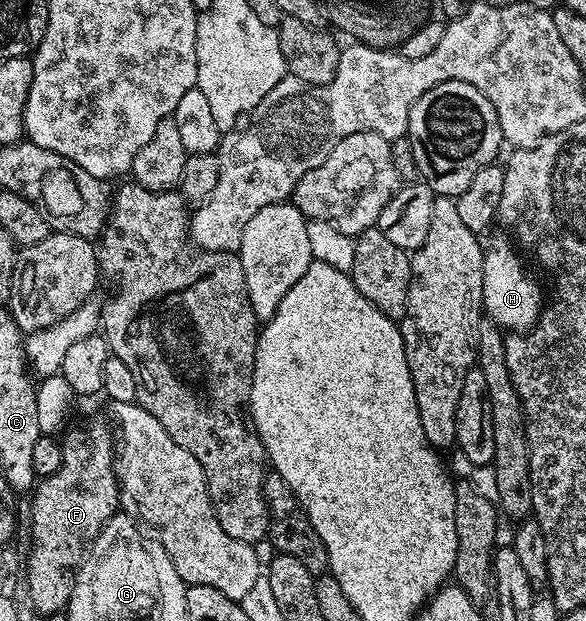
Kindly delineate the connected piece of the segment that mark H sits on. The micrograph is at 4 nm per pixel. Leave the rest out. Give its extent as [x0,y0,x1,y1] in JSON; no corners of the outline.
[483,240,543,331]

